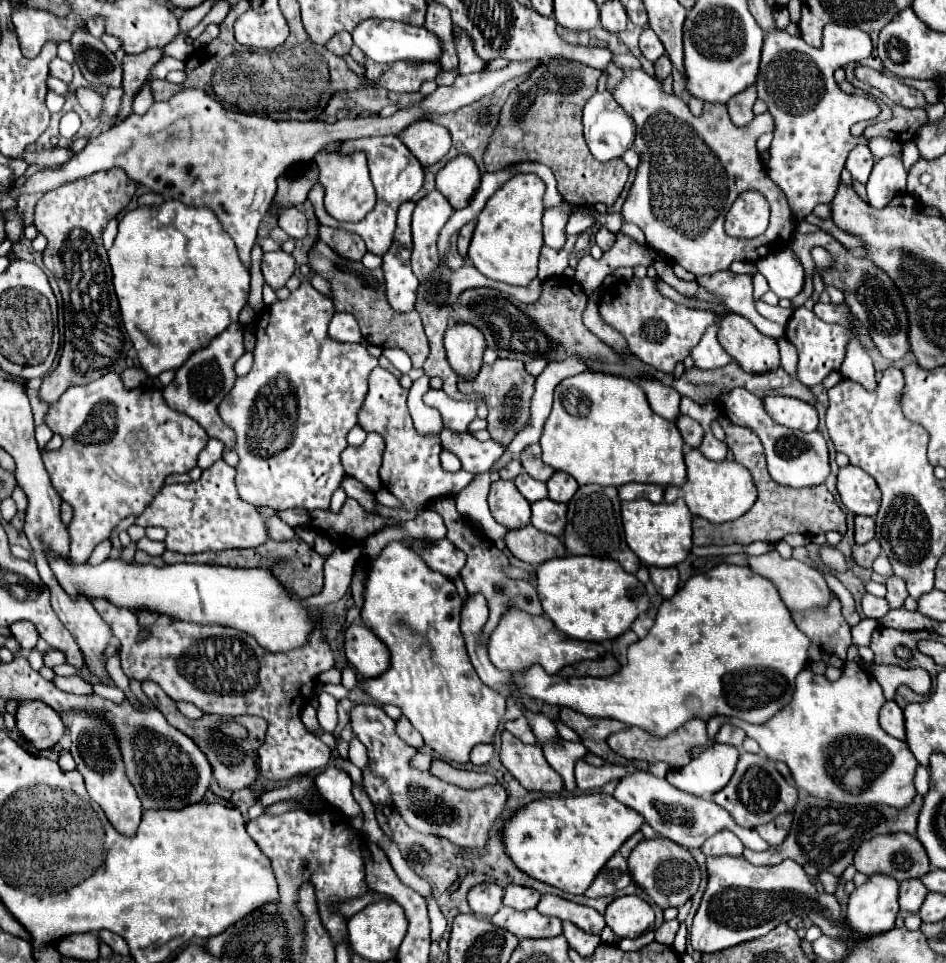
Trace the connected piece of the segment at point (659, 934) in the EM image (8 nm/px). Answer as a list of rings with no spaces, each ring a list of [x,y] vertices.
[[[671,920],[671,922],[665,922],[661,928],[655,930],[655,940],[663,946],[671,946],[673,940],[675,940],[675,934],[679,930],[679,922],[677,920]]]

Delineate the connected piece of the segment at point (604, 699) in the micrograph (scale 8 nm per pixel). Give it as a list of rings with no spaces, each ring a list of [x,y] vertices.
[[[719,564],[709,572],[691,576],[683,590],[663,600],[653,628],[643,640],[627,650],[627,666],[605,678],[563,678],[549,676],[539,664],[529,666],[521,676],[513,676],[517,692],[545,704],[567,706],[591,718],[611,718],[627,726],[637,726],[655,738],[665,738],[693,718],[709,720],[713,714],[737,716],[751,724],[763,724],[789,704],[795,690],[795,676],[807,664],[809,638],[795,626],[791,612],[781,602],[777,588],[747,566]]]

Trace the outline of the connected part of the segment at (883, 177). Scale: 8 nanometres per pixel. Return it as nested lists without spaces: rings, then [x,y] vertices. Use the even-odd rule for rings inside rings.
[[[887,156],[881,158],[869,176],[867,182],[867,198],[873,208],[887,206],[897,194],[905,192],[907,172],[901,164],[901,158]]]

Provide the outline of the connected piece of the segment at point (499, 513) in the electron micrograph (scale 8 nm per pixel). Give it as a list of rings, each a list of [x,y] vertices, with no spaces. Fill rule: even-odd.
[[[497,480],[491,484],[489,510],[491,510],[491,516],[507,530],[523,528],[531,520],[529,502],[521,498],[521,494],[517,494],[513,480]]]

